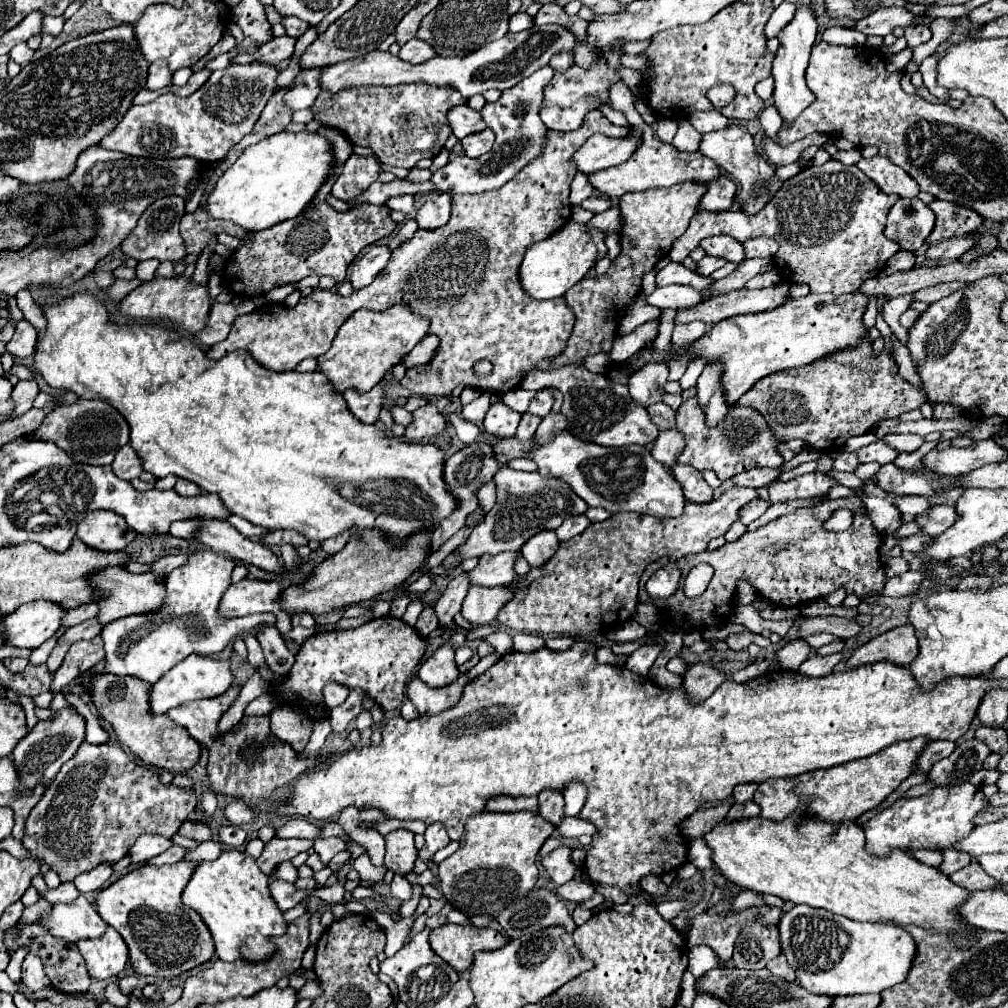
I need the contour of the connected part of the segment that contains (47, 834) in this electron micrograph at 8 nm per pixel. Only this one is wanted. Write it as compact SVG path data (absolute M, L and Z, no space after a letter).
M84 741L76 757L62 765L56 779L48 785L44 797L28 815L22 845L36 859L50 865L50 869L56 871L58 877L66 883L74 881L76 875L86 873L100 863L112 865L120 861L142 833L172 837L178 831L178 827L186 821L192 809L196 809L194 791L180 789L174 785L162 785L160 775L156 771L138 765L136 757L116 743L90 745Z

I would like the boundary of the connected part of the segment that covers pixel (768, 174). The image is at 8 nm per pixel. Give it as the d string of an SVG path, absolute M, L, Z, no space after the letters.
M732 123L726 129L704 133L702 141L700 141L700 153L710 157L720 169L728 171L732 177L736 177L736 181L740 183L736 203L738 203L740 211L744 211L748 215L760 213L760 209L764 209L764 205L770 203L772 197L776 195L776 191L782 187L782 181L776 177L776 167L770 165L764 157L756 155L754 139L742 125Z

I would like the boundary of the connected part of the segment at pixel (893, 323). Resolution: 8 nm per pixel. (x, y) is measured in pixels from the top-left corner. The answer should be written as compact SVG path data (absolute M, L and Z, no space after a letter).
M904 295L904 297L896 297L896 299L892 299L892 301L888 301L886 305L884 305L884 311L882 311L882 315L884 315L884 319L886 319L886 323L890 325L890 329L894 331L894 335L896 335L896 339L902 343L902 345L908 345L908 329L904 329L900 323L898 323L898 319L900 319L900 315L910 307L910 303L914 301L914 295Z

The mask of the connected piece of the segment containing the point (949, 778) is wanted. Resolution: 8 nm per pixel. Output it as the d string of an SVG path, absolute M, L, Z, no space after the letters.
M978 739L964 741L954 749L950 757L932 765L928 773L928 781L934 787L950 787L950 785L966 783L974 771L982 769L982 763L990 753L992 751Z

